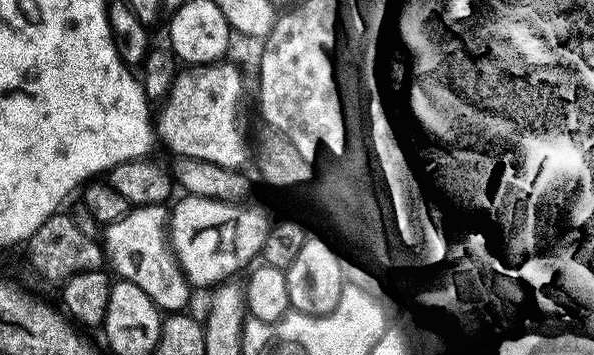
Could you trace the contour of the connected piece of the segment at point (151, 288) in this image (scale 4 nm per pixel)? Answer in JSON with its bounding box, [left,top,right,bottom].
[103,203,191,314]

